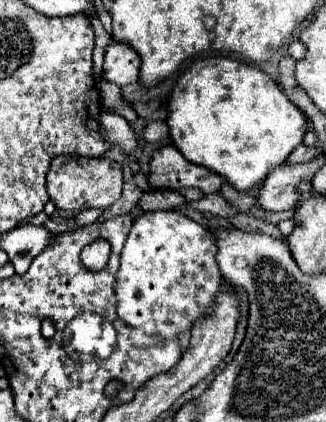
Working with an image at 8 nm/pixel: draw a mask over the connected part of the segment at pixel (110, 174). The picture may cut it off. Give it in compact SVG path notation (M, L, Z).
M55 158L47 174L47 192L57 210L79 212L83 208L109 208L121 196L123 174L121 166L105 158Z

